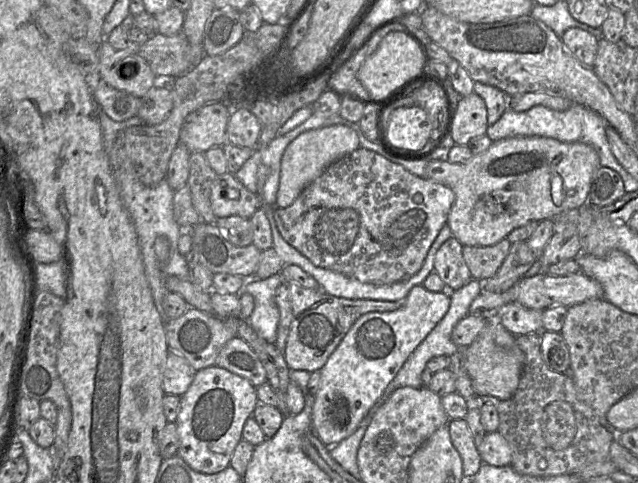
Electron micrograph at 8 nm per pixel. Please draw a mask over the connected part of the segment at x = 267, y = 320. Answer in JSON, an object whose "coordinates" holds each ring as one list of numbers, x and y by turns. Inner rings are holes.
{"coordinates":[[275,274,266,279,251,278,247,280,241,292,238,294,249,293,253,296,255,307,251,316,248,318,248,324,269,343,275,344,277,340,277,330,280,320,280,313,275,301,275,292,277,288,284,283,281,274]]}

